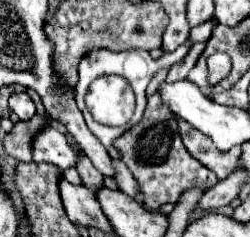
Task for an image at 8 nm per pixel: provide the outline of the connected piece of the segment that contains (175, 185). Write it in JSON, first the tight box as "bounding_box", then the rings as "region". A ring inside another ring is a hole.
{"bounding_box":[113,92,217,210],"region":[[[159,92],[149,96],[149,104],[143,120],[137,126],[129,128],[123,136],[119,136],[113,142],[113,146],[121,152],[121,160],[127,164],[127,168],[133,172],[135,180],[139,182],[141,192],[147,198],[143,200],[143,204],[149,210],[159,210],[163,204],[177,204],[183,192],[193,190],[197,186],[203,186],[203,190],[209,190],[217,184],[217,178],[213,178],[213,172],[205,170],[205,166],[201,166],[201,162],[197,162],[185,150],[179,136],[177,116],[161,100]]]}

